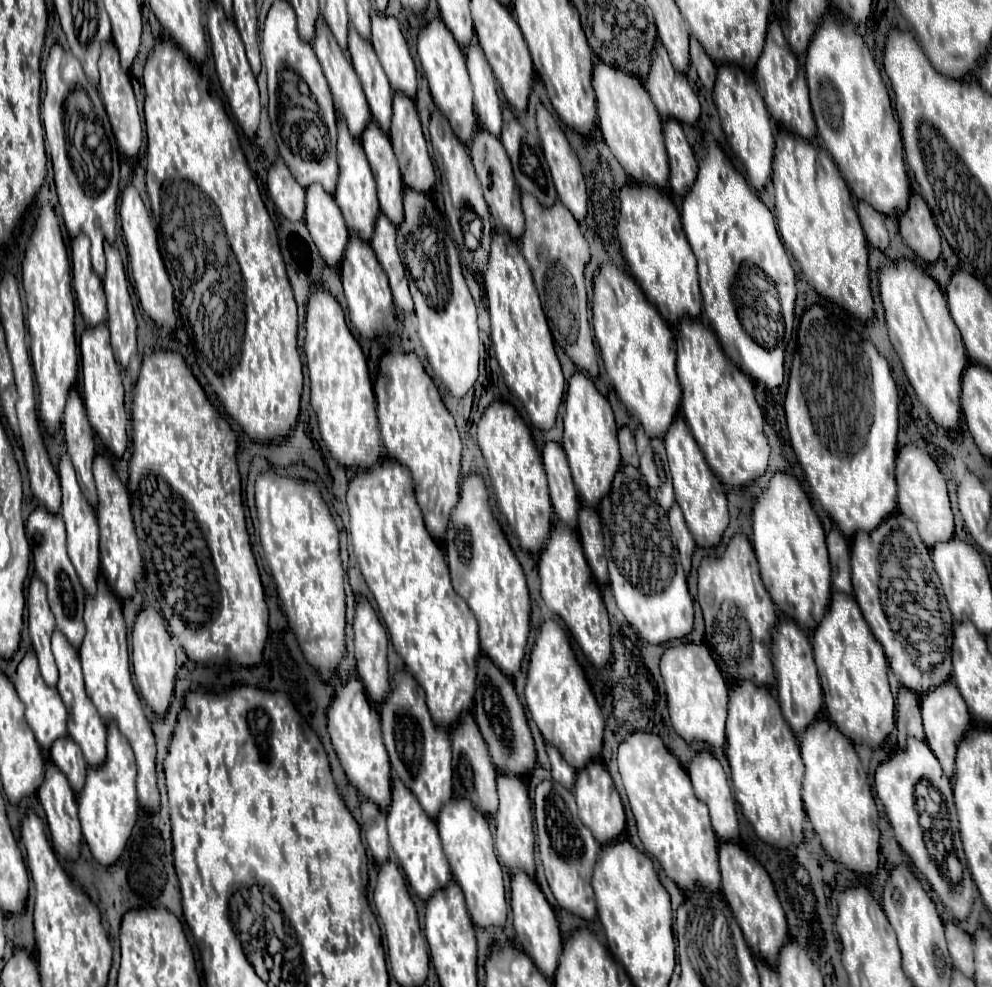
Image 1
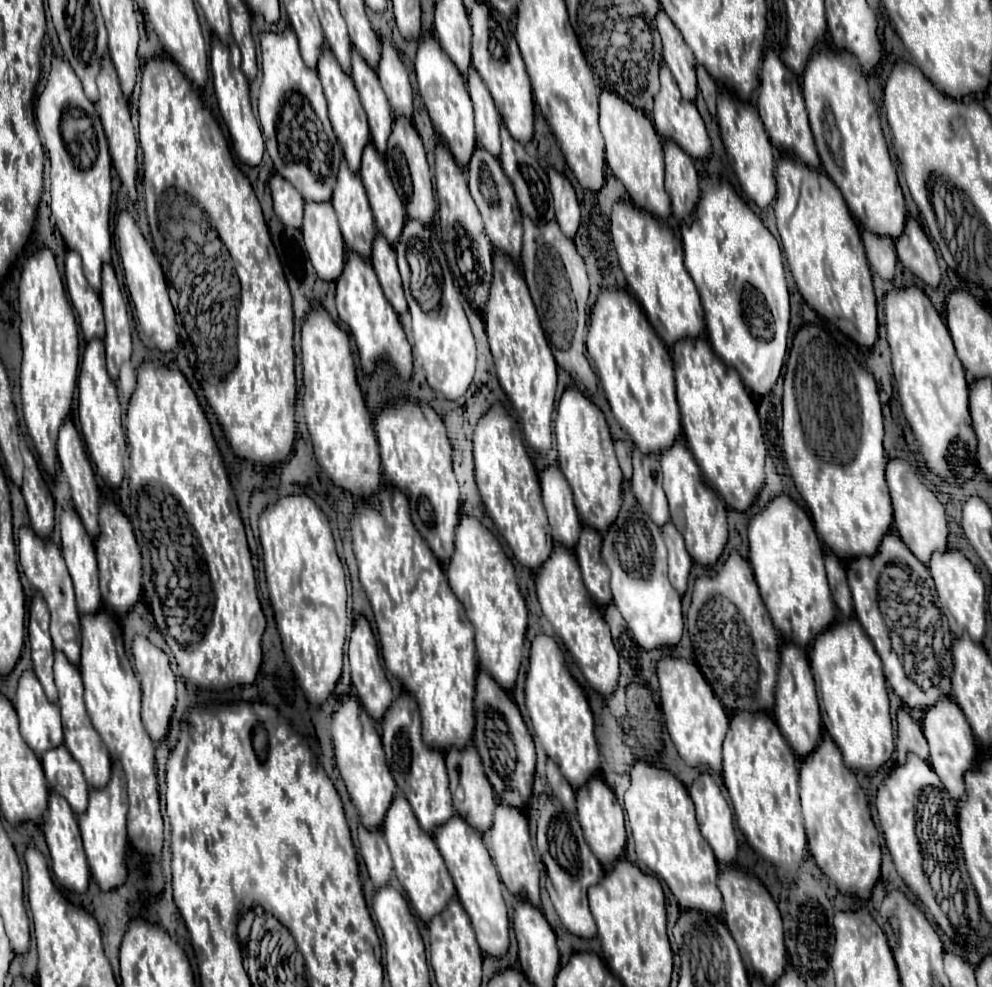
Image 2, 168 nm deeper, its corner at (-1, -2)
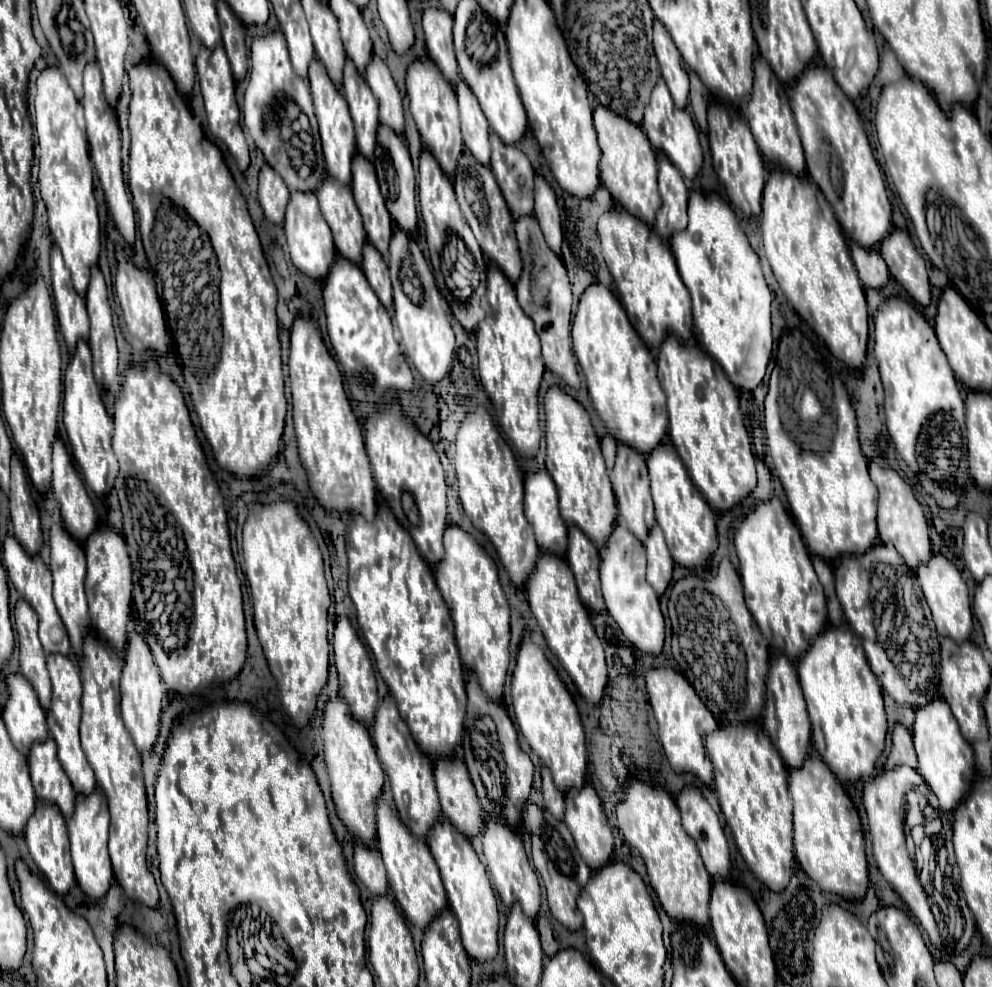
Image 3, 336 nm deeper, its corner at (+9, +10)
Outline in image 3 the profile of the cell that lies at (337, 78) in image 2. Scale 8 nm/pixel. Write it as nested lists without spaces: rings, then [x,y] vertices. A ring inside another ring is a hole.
[[[312,59],[308,67],[308,81],[310,81],[310,91],[314,99],[314,109],[318,117],[318,127],[320,127],[320,139],[322,139],[322,149],[326,157],[326,167],[328,175],[334,177],[336,181],[348,185],[352,181],[352,157],[356,153],[356,139],[354,139],[354,127],[352,127],[352,117],[348,115],[348,103],[344,103],[344,95],[338,91],[338,87],[328,79],[328,71],[320,67],[320,59]]]

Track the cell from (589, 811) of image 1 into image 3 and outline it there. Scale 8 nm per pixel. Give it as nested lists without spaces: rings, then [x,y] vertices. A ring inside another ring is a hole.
[[[584,785],[582,789],[574,789],[570,793],[570,797],[566,797],[566,825],[570,829],[570,833],[574,835],[576,847],[580,851],[580,855],[584,857],[584,861],[590,865],[590,869],[600,869],[602,865],[606,865],[612,857],[612,831],[602,807],[602,801],[596,793],[596,789],[592,785]]]

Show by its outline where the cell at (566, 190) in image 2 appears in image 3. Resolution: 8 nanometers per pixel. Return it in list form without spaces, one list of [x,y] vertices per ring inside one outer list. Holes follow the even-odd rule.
[[[536,175],[536,179],[534,179],[534,193],[536,193],[534,217],[538,219],[548,245],[556,253],[560,253],[562,225],[560,225],[560,207],[558,207],[556,193],[542,175]]]

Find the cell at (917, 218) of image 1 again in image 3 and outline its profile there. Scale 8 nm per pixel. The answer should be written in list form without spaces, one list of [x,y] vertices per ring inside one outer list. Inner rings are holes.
[[[892,229],[880,243],[880,255],[888,263],[892,277],[906,287],[906,291],[920,303],[930,303],[930,285],[926,261],[918,253],[908,231]]]

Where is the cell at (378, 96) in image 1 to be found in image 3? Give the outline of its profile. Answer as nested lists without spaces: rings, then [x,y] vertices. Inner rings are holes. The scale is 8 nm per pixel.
[[[346,59],[344,65],[344,97],[350,107],[350,115],[356,129],[358,153],[372,159],[376,147],[376,129],[378,129],[378,103],[372,95],[364,77],[352,67],[352,61]]]

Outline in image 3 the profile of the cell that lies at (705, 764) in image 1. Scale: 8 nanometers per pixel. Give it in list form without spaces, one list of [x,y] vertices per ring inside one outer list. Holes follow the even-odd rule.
[[[686,785],[682,789],[682,793],[676,797],[676,803],[678,803],[680,813],[682,813],[682,825],[684,825],[686,833],[698,843],[698,849],[700,849],[700,855],[704,859],[704,865],[706,865],[708,873],[714,879],[718,879],[718,877],[726,879],[728,871],[730,871],[730,853],[728,853],[728,841],[726,841],[726,835],[724,835],[724,829],[720,825],[718,815],[710,807],[710,803],[702,795],[702,791],[694,785]]]

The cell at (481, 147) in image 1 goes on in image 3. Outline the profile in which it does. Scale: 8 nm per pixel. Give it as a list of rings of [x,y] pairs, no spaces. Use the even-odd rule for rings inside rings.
[[[462,153],[458,159],[458,169],[454,173],[454,189],[458,195],[458,203],[462,207],[462,213],[474,231],[484,255],[496,263],[502,273],[516,283],[522,271],[520,257],[518,257],[518,243],[514,235],[514,225],[512,225],[512,213],[508,211],[508,205],[504,203],[504,197],[500,195],[500,187],[496,183],[496,177],[492,175],[490,167],[484,167],[480,161],[474,159],[474,155]]]

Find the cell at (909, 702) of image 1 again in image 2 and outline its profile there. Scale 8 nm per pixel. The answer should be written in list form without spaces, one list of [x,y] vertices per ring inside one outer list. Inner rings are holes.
[[[898,711],[896,721],[898,721],[898,739],[896,739],[898,765],[906,761],[908,753],[918,755],[920,759],[928,759],[928,743],[922,733],[922,727],[914,723],[906,711]]]

